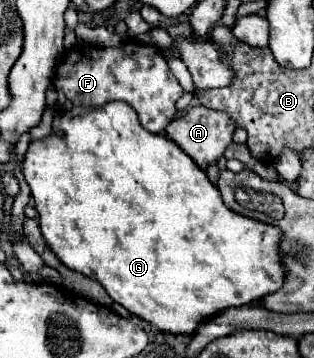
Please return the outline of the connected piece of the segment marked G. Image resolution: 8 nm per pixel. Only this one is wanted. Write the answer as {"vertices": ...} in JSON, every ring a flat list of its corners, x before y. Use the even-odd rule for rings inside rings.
{"vertices":[[119,101,107,103,105,109,103,107,97,107,97,109,73,107,71,111,57,115,53,121,53,133,49,137,33,141,29,145,21,169,23,169,25,181,31,187,31,195,35,199,41,233,43,233,47,245,51,247,51,251,59,257,59,261,65,267,69,267,71,271,83,273,83,275,99,281,103,285,103,289,107,291,107,295,115,303,125,307,131,315,145,319,147,323,157,327,161,333,193,335,197,331,199,323,207,321,209,317,215,317,215,315,227,311,229,307,243,307,243,305,257,303,263,297,267,297,269,293,275,293,277,289,281,289,285,283,287,271,285,271,283,259,281,259,283,231,275,225,269,225,269,223,263,223,263,221,257,221,251,217,243,217,243,215,231,211,229,207,225,207,217,187,209,181,205,171,199,169,191,161,191,157,187,157,187,153,183,153,183,149,179,149,179,145,175,145,169,137,147,133,139,125,137,113,127,103,119,103]]}

